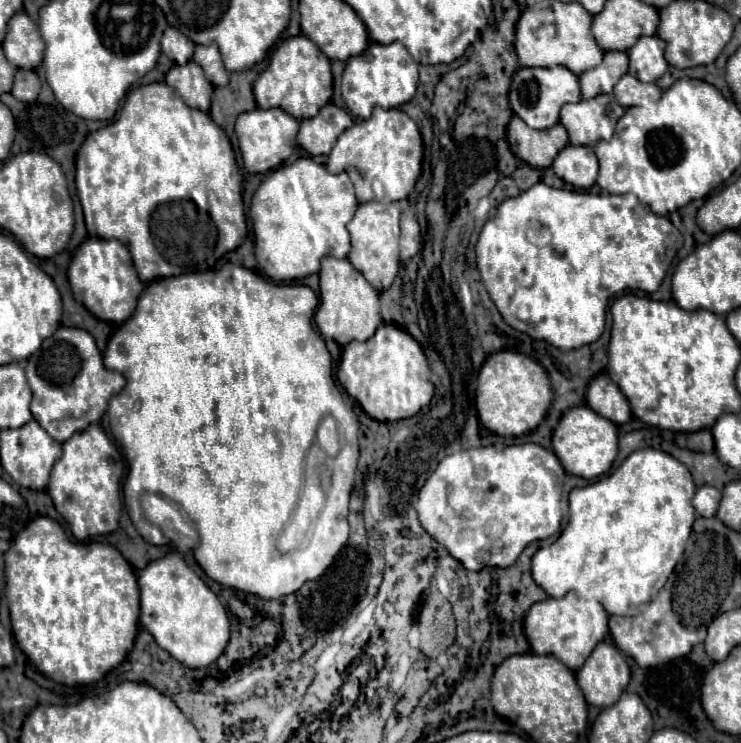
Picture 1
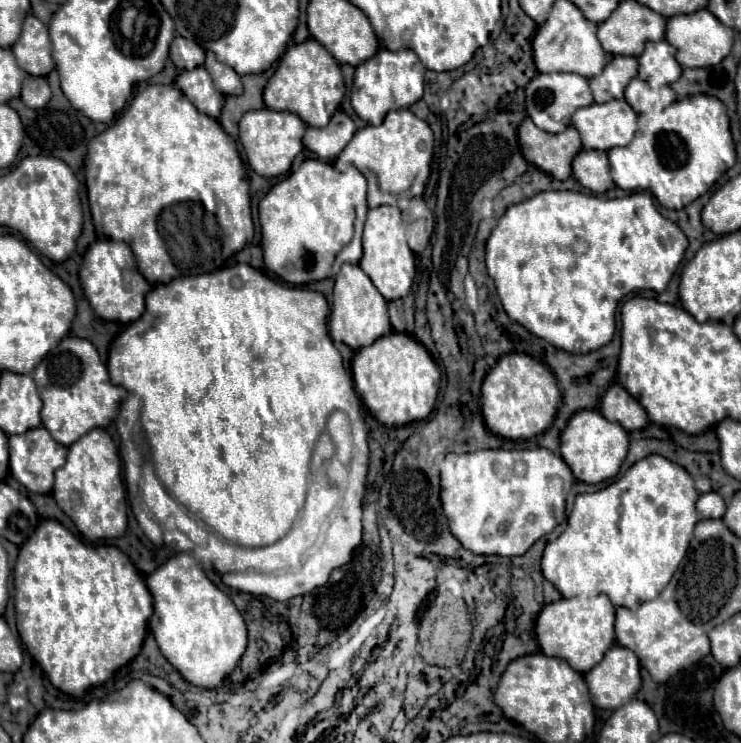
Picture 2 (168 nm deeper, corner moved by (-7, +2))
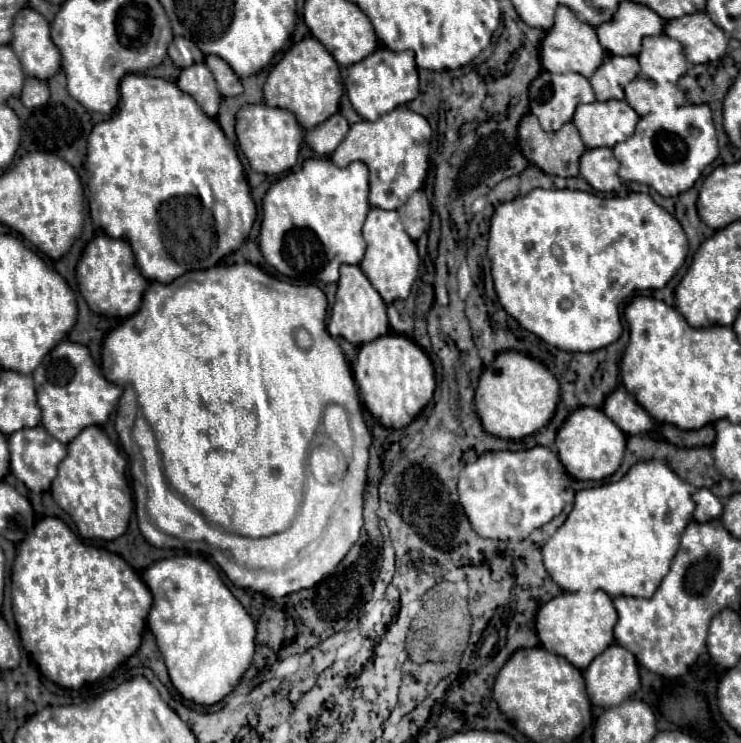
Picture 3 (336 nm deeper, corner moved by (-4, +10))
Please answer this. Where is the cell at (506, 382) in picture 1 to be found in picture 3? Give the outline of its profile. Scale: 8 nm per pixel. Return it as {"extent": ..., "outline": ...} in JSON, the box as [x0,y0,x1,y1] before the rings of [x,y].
{"extent":[476,352,560,438],"outline":[[[500,352],[494,362],[482,372],[476,388],[476,412],[486,432],[498,438],[524,438],[538,432],[552,418],[560,396],[558,380],[550,370],[520,352]]]}

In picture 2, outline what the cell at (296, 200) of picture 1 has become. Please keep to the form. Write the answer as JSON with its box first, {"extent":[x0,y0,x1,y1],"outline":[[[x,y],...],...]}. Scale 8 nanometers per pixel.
{"extent":[259,160,367,284],"outline":[[[305,160],[299,170],[277,182],[259,202],[261,248],[265,268],[289,284],[313,284],[325,278],[335,278],[343,264],[357,264],[363,256],[361,234],[367,216],[367,180],[357,168],[337,172],[331,164],[321,160]]]}

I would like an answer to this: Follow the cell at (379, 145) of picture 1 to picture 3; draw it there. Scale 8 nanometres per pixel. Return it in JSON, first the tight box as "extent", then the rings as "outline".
{"extent":[332,106,430,210],"outline":[[[398,106],[374,122],[352,124],[344,144],[332,154],[336,166],[348,166],[360,160],[370,170],[370,204],[384,210],[398,210],[408,196],[422,188],[429,169],[430,124],[424,116]]]}

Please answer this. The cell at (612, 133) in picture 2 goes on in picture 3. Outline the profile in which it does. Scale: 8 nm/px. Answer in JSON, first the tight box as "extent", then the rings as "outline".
{"extent":[572,100,638,148],"outline":[[[608,100],[580,104],[572,122],[576,124],[586,148],[612,148],[632,136],[638,114],[628,106],[626,100]]]}

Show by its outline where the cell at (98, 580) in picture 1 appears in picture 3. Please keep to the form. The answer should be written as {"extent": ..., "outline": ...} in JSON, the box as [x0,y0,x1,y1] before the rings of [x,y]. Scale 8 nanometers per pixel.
{"extent":[12,518,152,690],"outline":[[[40,518],[34,530],[18,544],[12,588],[14,620],[22,646],[48,680],[70,690],[106,678],[118,664],[137,652],[152,606],[152,594],[122,556],[84,544],[60,518]]]}

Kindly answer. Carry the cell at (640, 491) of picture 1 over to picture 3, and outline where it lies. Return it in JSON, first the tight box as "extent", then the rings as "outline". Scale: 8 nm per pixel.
{"extent":[542,460,694,598],"outline":[[[640,460],[618,482],[576,492],[574,508],[566,522],[542,546],[544,566],[552,580],[566,592],[604,590],[612,598],[650,598],[660,586],[662,578],[668,574],[668,568],[678,552],[682,532],[688,526],[688,520],[692,520],[692,512],[694,500],[690,494],[690,484],[680,480],[680,476],[676,476],[676,472],[662,460]]]}

